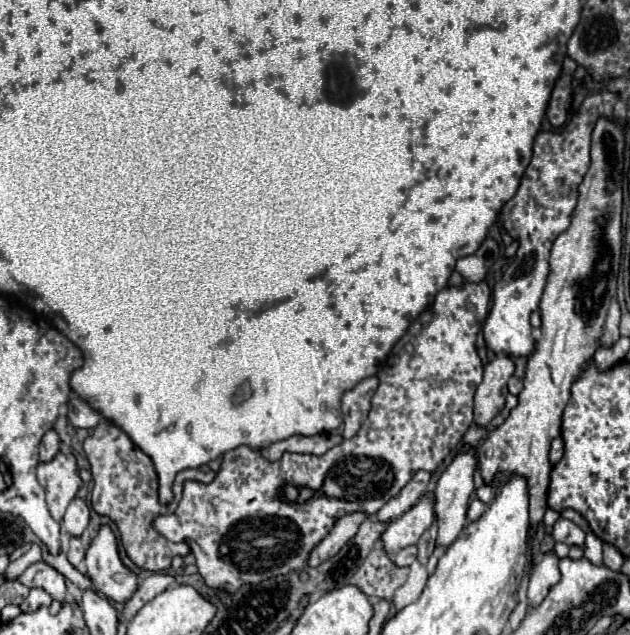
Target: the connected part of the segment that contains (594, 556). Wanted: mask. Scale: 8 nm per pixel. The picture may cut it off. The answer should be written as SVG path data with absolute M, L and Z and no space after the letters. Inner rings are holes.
M592 532L586 534L584 558L588 558L588 560L594 562L594 564L602 564L602 540L598 540Z

